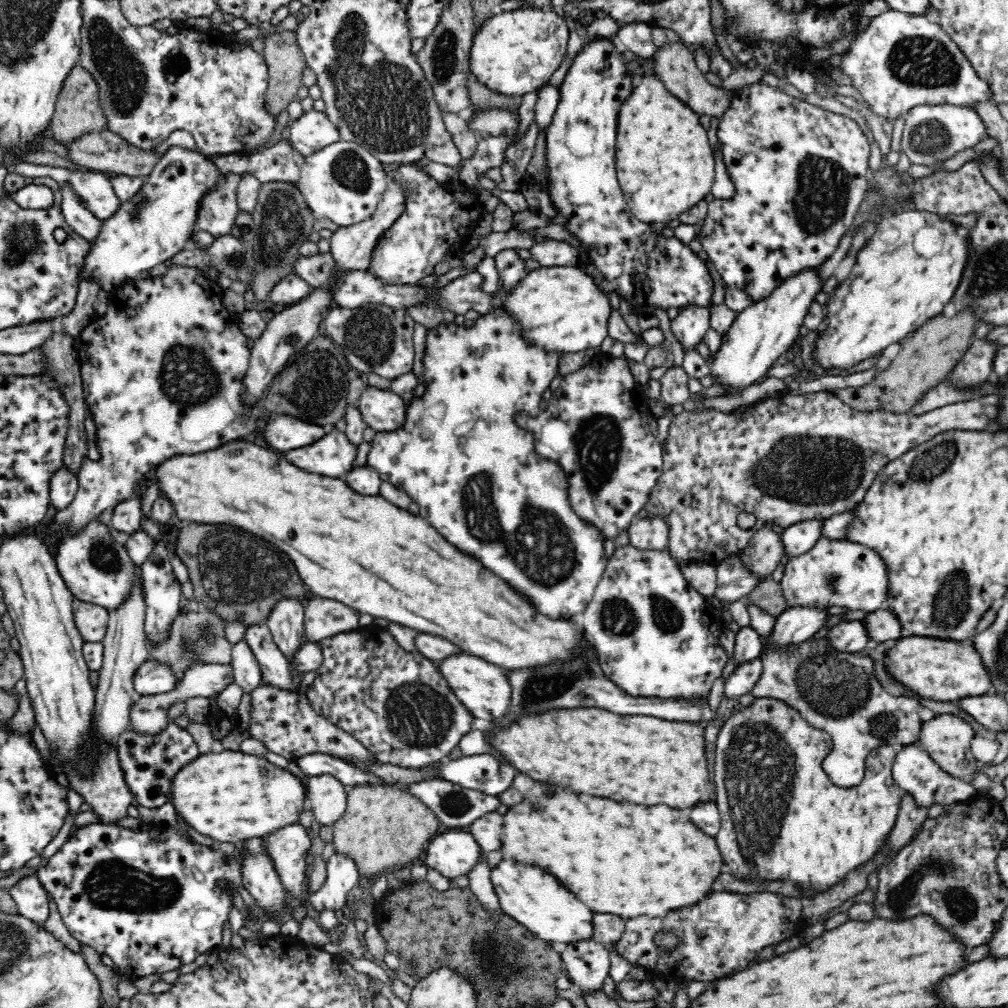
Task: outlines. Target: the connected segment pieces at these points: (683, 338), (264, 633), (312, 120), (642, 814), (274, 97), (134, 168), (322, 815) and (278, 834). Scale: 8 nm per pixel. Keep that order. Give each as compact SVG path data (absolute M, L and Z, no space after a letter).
M698 305L679 308L676 318L671 320L671 331L682 344L684 350L693 349L704 342L710 328L710 309Z
M266 624L247 626L244 642L252 649L252 654L260 665L262 685L280 690L296 688L288 659L277 647Z
M312 108L304 111L291 124L287 140L296 151L307 157L340 139L338 128L328 118L327 113Z
M536 784L522 804L508 807L503 814L500 841L505 856L536 864L554 874L592 912L615 914L625 920L642 914L656 918L680 908L692 908L710 894L724 866L716 840L696 828L684 810L674 810L664 804L652 808L618 804L598 796L560 792L554 784Z
M283 30L266 36L262 52L269 70L269 83L265 96L265 109L269 110L272 116L278 116L282 110L287 110L288 104L295 100L298 88L302 86L301 78L307 62L304 53L301 51L295 31Z
M108 130L102 132L88 132L69 145L69 160L74 162L80 169L99 171L100 173L114 173L115 175L144 176L147 177L152 172L159 160L156 151L146 151L136 146L130 145L120 135Z
M322 774L307 780L308 808L320 825L334 825L347 807L348 789L335 776Z
M290 824L290 826L284 826L284 828L276 831L275 833L269 834L266 837L266 844L264 844L264 849L266 853L272 857L272 863L280 875L280 880L287 890L289 890L289 896L294 898L302 898L302 892L304 892L304 884L306 882L306 856L308 850L310 850L312 843L310 841L310 836L306 832L304 826L300 824Z

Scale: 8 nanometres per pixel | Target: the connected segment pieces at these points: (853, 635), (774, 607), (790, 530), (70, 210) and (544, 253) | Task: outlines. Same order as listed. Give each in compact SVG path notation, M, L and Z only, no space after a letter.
M862 620L846 621L830 628L826 635L826 641L831 650L835 652L860 653L866 648L866 643L870 640L866 625Z
M770 577L758 582L758 586L747 595L746 604L756 604L775 617L780 616L788 607L782 593L782 586Z
M810 519L781 530L780 539L784 543L784 554L793 557L814 548L814 544L822 536L821 522Z
M64 184L61 190L64 192L61 208L66 223L71 230L93 243L100 233L103 222L84 207L81 198L67 184Z
M548 239L536 244L530 252L541 266L574 266L582 261L580 251L563 241Z

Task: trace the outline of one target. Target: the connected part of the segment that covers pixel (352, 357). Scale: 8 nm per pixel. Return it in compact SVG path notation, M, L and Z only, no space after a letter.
M376 303L356 308L334 305L323 322L327 337L342 349L351 366L361 374L374 373L391 381L412 372L415 357L412 333L416 322L406 311Z

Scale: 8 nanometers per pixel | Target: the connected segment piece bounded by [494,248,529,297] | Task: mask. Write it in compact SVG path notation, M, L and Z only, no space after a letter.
M508 249L494 256L497 272L502 282L502 290L498 294L506 295L512 291L528 274L524 259L518 255L518 250Z

